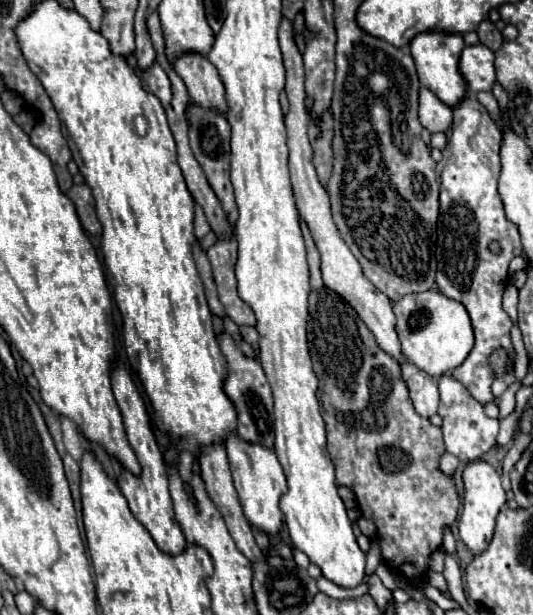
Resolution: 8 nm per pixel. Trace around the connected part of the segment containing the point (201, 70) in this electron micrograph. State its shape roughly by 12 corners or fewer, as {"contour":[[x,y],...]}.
{"contour":[[183,55],[175,73],[193,103],[227,113],[223,81],[207,57]]}

